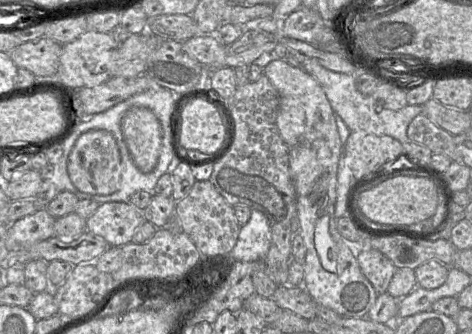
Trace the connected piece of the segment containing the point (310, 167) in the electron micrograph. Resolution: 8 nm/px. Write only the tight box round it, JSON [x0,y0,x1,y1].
[263,59,378,318]

